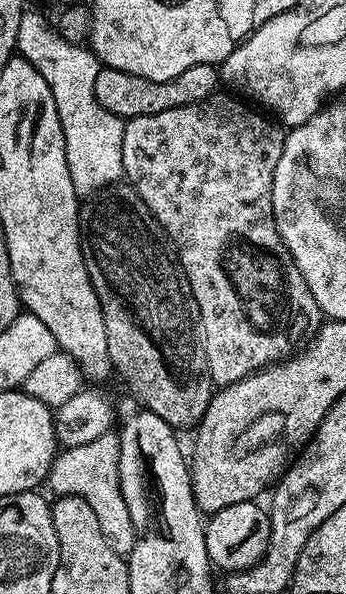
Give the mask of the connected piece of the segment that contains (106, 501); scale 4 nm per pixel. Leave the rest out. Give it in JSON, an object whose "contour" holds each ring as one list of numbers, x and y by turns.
{"contour":[[110,432,99,436,99,440,91,440,91,444,79,444,79,448,65,448,53,459,53,470,65,470,74,466,77,470,85,470,89,483,79,490,82,498,88,498,91,508,95,508,95,516,99,516,99,528,103,528,103,536,107,536,107,544,115,548,115,552,128,556,133,550,137,537,131,524,131,512,127,512,127,504,123,500,121,481,117,475,119,464,119,440,117,434]]}

